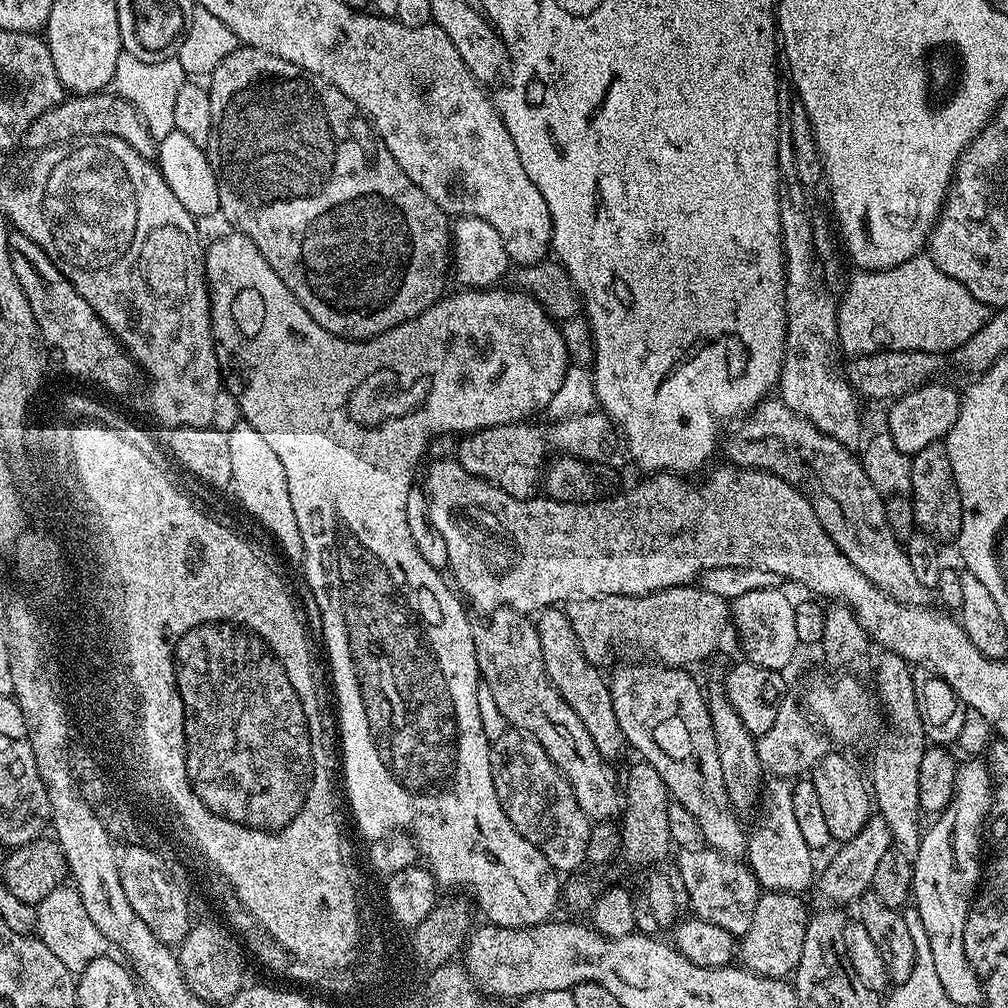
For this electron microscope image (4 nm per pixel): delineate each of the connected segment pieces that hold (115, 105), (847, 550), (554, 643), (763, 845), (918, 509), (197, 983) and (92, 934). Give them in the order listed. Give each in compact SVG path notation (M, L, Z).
M115 91L91 92L88 96L69 95L60 103L50 106L34 122L23 135L21 145L27 151L38 148L49 148L55 144L68 144L72 140L81 140L83 136L114 136L130 142L136 150L148 160L155 161L158 141L151 136L144 121L143 114L127 100L117 95Z
M779 398L761 400L737 424L740 425L726 436L727 459L731 463L738 468L758 468L761 472L772 472L788 484L793 484L808 499L810 506L814 506L814 514L818 514L818 522L826 530L826 534L862 574L866 574L876 583L881 583L884 575L891 577L893 582L890 586L893 595L904 604L925 603L926 589L914 574L905 545L896 539L894 530L890 530L890 522L886 522L885 497L875 488L874 483L870 482L861 464L861 457L853 449L827 436L818 426L811 424L801 412L795 412Z
M553 606L544 609L535 617L534 623L537 628L538 638L541 639L542 650L545 656L546 674L549 675L550 682L561 692L562 698L566 700L577 711L578 717L582 718L586 728L593 736L594 742L597 744L598 750L608 762L614 761L616 755L620 751L625 751L624 735L616 727L616 719L614 718L614 706L612 705L612 694L607 683L599 684L596 679L599 678L601 669L597 665L587 660L586 655L582 652L582 646L574 629L570 626L570 618L567 617L565 609L560 606Z
M775 776L765 779L762 784L762 795L758 801L758 812L764 817L756 824L756 829L751 829L748 838L748 851L746 863L752 869L761 889L769 892L786 892L789 894L803 893L803 888L810 885L814 880L812 874L812 856L814 850L806 846L806 838L802 838L802 830L798 826L796 815L794 815L794 794L792 793L793 781L786 776Z
M940 442L922 446L922 450L915 452L911 459L910 495L919 531L931 536L937 542L955 541L962 530L962 498L958 494L958 486L954 480L954 466L950 462L947 447Z
M200 921L195 923L179 947L178 955L189 983L215 1003L227 1003L243 987L242 970L246 954L241 941L225 925Z
M63 884L54 889L37 905L36 934L48 949L74 974L79 974L96 957L107 953L108 943L105 936L94 922L86 906L82 903L81 894L70 884Z

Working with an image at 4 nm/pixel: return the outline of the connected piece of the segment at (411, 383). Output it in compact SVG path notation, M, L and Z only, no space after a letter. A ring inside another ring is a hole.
M231 235L225 240L214 241L212 245L209 243L204 254L204 275L208 277L208 290L212 297L212 336L218 342L221 361L228 363L229 360L240 379L243 419L254 426L254 430L258 430L266 442L270 442L270 447L278 454L278 462L282 462L286 470L294 518L298 518L298 530L302 534L304 576L308 579L309 590L316 595L316 608L320 611L320 624L324 627L322 644L330 665L330 684L336 687L334 700L338 705L338 744L344 761L344 787L348 804L356 811L356 824L364 828L368 838L390 836L397 830L407 832L416 841L419 855L428 859L427 867L436 877L437 884L465 888L470 895L476 896L491 923L501 926L545 923L556 908L558 872L549 867L547 858L539 849L517 835L493 793L490 766L492 746L484 739L482 718L476 714L478 671L470 621L466 613L460 612L461 597L452 596L453 589L444 588L443 582L436 580L437 573L429 569L426 558L422 558L418 550L412 547L410 526L404 524L404 497L414 487L412 468L419 466L420 452L428 448L428 436L444 436L451 428L479 430L520 422L531 417L528 415L535 408L547 409L551 405L554 394L558 394L558 386L562 386L564 371L570 366L560 325L527 292L456 290L460 292L454 293L452 300L437 300L425 315L413 316L410 322L399 324L391 332L383 332L375 340L341 340L324 332L322 326L318 326L314 318L306 314L306 310L292 298L291 292L285 289L282 278L278 278L274 269L268 267L258 246L252 244L249 236Z

